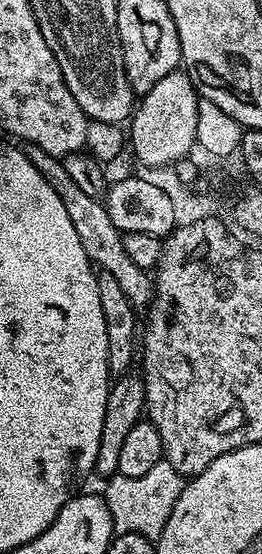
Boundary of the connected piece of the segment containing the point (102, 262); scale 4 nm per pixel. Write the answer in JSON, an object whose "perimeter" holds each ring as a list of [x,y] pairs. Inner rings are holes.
{"perimeter":[[[26,144],[23,152],[31,159],[31,163],[35,163],[35,171],[39,171],[39,175],[43,175],[43,179],[47,179],[51,187],[55,187],[59,199],[63,199],[63,207],[79,234],[79,243],[83,243],[83,251],[87,251],[89,260],[100,272],[115,275],[119,287],[123,287],[123,295],[127,295],[133,306],[148,306],[153,299],[154,278],[146,270],[135,267],[135,263],[127,255],[127,249],[123,247],[123,235],[115,227],[115,223],[111,223],[111,215],[107,215],[104,204],[98,198],[86,195],[73,182],[71,175],[67,175],[67,167],[62,158],[53,157],[39,146],[31,144]]]}

